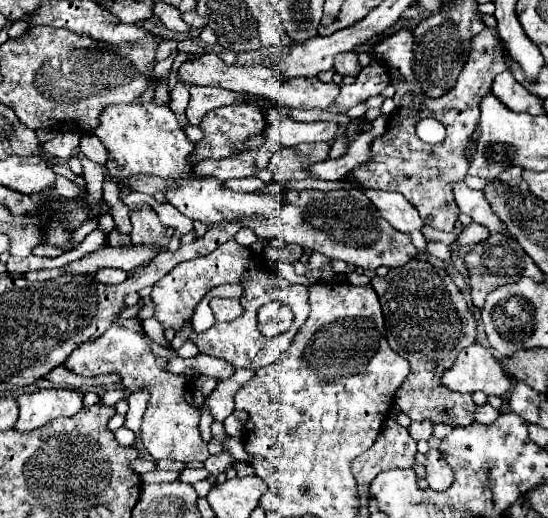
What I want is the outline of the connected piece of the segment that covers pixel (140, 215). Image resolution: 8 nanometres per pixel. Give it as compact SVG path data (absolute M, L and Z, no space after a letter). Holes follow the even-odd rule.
M143 203L137 209L131 211L131 241L135 245L143 245L143 243L159 243L161 251L165 251L167 243L169 243L169 235L173 233L173 229L165 229L163 223L159 221L157 211ZM167 235L167 237L165 237ZM165 237L165 239L163 239Z

